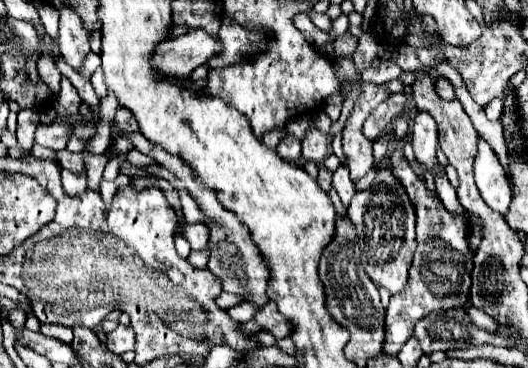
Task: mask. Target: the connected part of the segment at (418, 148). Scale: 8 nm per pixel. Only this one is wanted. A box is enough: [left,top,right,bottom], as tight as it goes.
[411,111,439,175]

